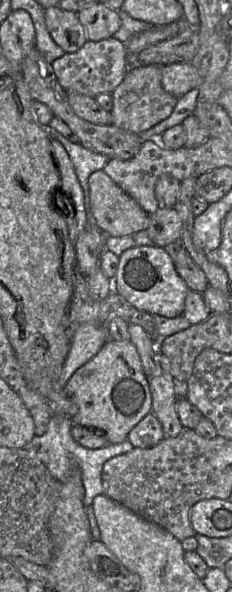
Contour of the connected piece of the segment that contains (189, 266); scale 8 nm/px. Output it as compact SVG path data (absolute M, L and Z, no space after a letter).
M181 239L164 247L174 261L178 274L186 282L190 290L203 294L209 286L204 271L196 264Z

